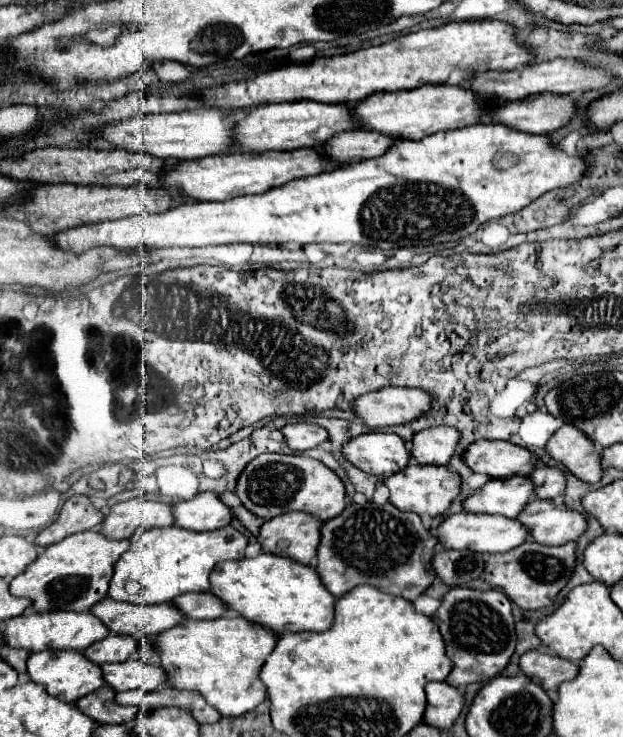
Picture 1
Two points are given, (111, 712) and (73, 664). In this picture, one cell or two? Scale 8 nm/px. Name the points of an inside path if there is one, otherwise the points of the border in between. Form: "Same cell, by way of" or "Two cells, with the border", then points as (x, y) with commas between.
Two cells, with the border (74, 704), (75, 701), (78, 701), (78, 698), (84, 697), (86, 694), (92, 693), (94, 690), (100, 689), (103, 685)

